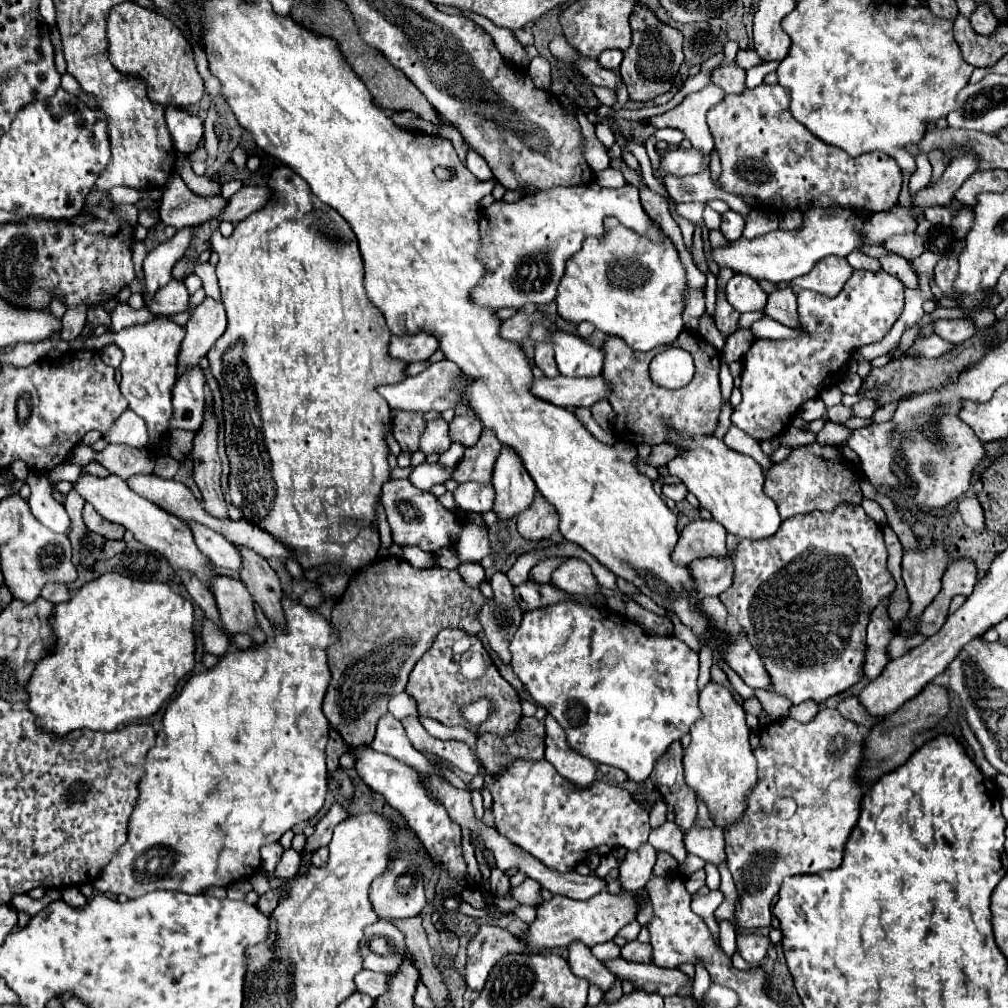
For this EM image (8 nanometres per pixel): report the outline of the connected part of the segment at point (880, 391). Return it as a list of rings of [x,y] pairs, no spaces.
[[[973,335],[971,339],[967,339],[965,343],[955,345],[955,349],[949,355],[937,357],[937,359],[925,359],[925,357],[913,357],[913,359],[899,359],[899,361],[889,361],[885,367],[879,369],[871,369],[871,373],[865,377],[861,389],[857,391],[857,395],[861,399],[873,399],[879,403],[879,407],[891,403],[891,401],[899,401],[901,397],[913,393],[913,391],[929,391],[937,385],[941,385],[945,379],[957,375],[961,371],[961,367],[969,365],[973,359],[979,359],[983,355],[983,335]]]

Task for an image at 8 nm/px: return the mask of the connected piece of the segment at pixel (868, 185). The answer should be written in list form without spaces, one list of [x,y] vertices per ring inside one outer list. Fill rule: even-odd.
[[[761,83],[741,95],[727,95],[707,113],[707,123],[721,157],[721,189],[753,199],[759,205],[783,205],[789,211],[813,207],[849,207],[861,213],[877,213],[899,201],[903,187],[895,159],[881,153],[849,157],[839,147],[813,137],[789,111],[789,91],[781,85]]]

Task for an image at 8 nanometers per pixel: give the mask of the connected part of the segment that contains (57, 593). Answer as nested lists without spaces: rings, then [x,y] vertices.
[[[49,583],[43,587],[41,591],[41,597],[51,601],[51,603],[63,603],[69,599],[69,591],[67,591],[67,585],[59,585],[59,583]]]

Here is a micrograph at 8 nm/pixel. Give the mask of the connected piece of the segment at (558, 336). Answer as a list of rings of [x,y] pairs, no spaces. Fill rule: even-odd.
[[[565,331],[553,333],[553,347],[561,375],[565,377],[601,375],[603,351],[599,347],[593,347],[585,339],[569,335]]]

